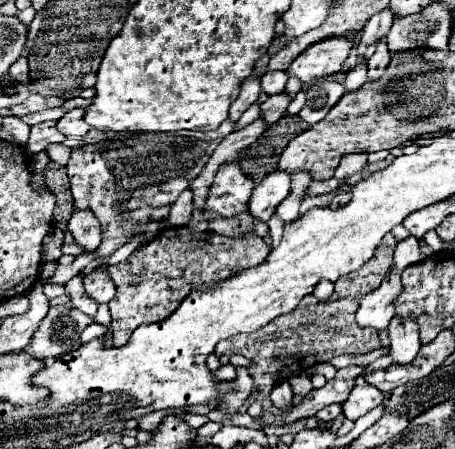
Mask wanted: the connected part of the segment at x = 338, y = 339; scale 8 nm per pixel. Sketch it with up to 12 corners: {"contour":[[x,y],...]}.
{"contour":[[386,234],[372,270],[338,280],[316,306],[216,346],[252,362],[252,394],[342,354],[382,346],[358,326],[362,296],[392,266]]}

